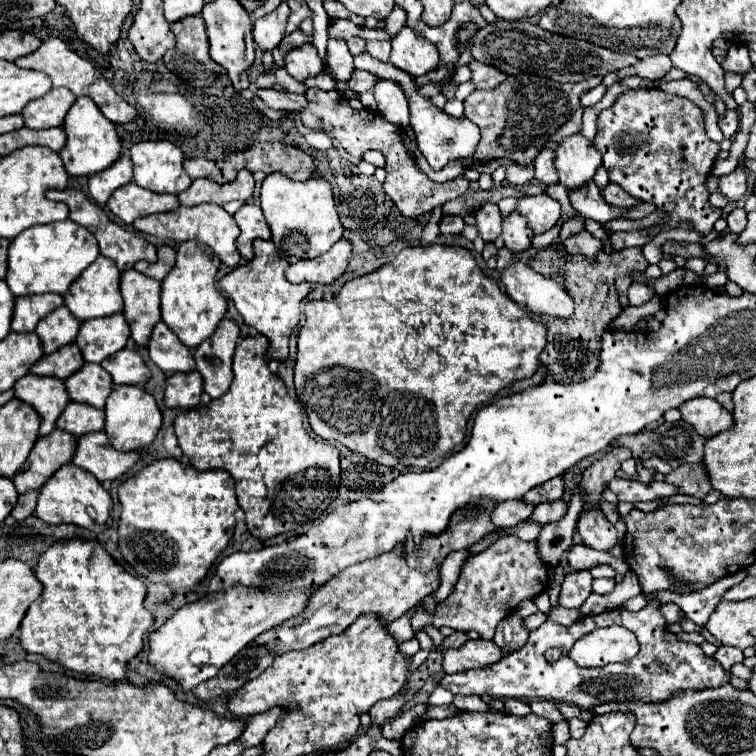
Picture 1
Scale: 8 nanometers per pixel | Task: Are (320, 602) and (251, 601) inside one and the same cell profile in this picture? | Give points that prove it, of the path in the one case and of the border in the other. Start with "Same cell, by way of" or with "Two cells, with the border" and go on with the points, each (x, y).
Two cells, with the border (252, 644), (264, 632), (271, 631), (272, 628), (279, 627), (286, 620), (301, 614), (306, 602), (312, 595), (312, 591)

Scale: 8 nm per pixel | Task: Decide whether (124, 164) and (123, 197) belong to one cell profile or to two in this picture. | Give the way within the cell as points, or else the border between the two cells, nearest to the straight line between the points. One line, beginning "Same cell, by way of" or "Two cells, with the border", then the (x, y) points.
Two cells, with the border (105, 206), (107, 201), (110, 199), (110, 196), (118, 188), (124, 187), (126, 184), (129, 184), (133, 181)

